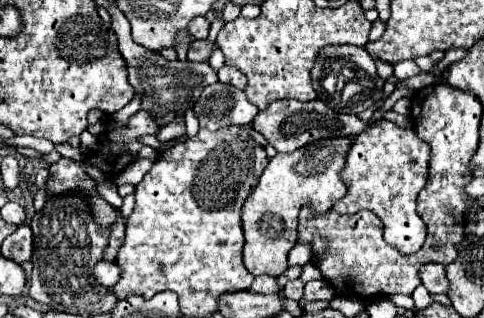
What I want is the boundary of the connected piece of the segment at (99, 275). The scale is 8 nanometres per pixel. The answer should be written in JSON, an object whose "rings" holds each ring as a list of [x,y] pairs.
{"rings":[[[101,260],[99,266],[93,268],[93,276],[95,276],[95,280],[97,280],[101,286],[111,288],[111,286],[117,282],[117,278],[119,278],[119,268],[117,268],[115,262],[103,262],[103,260]]]}

